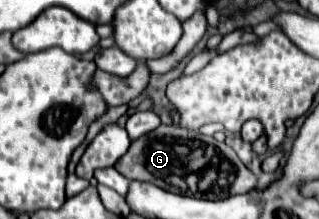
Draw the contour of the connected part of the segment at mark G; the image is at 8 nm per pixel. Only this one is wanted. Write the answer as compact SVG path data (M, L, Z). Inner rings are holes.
M159 125L153 133L145 133L145 137L131 141L129 151L115 167L131 181L147 181L165 191L201 199L223 199L257 189L255 175L241 163L227 143L177 125Z

